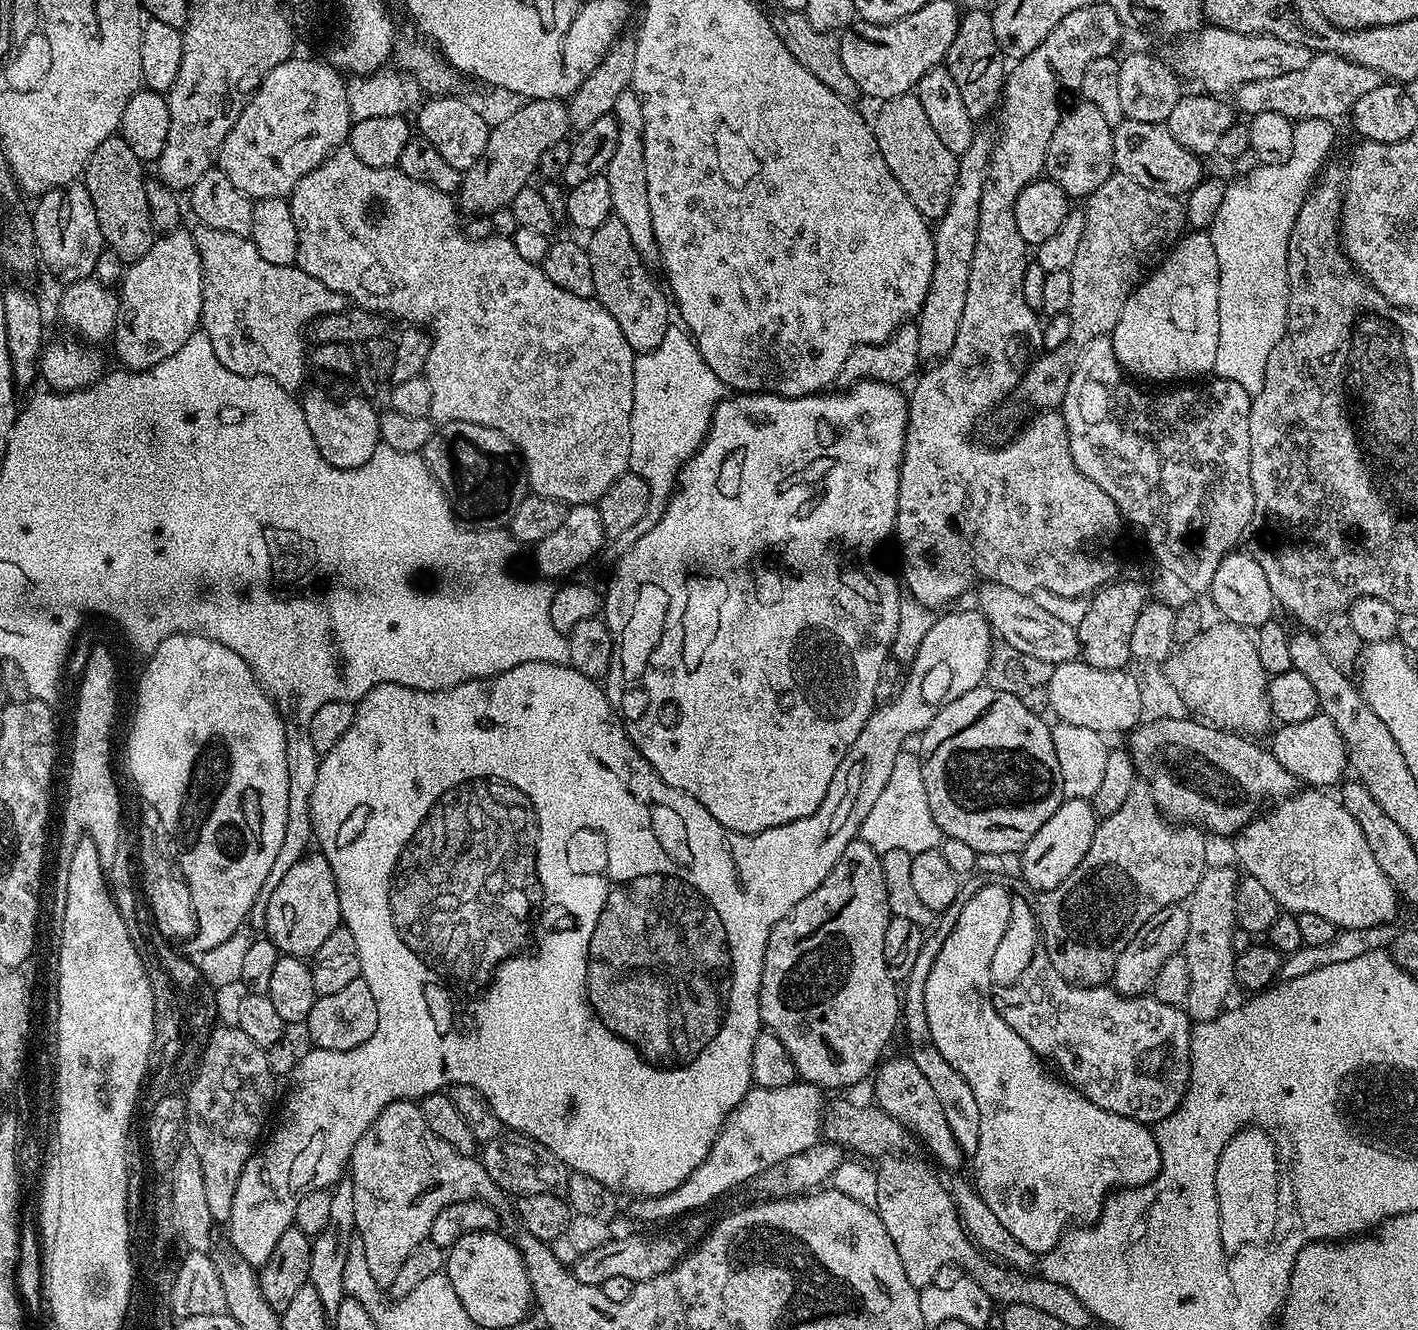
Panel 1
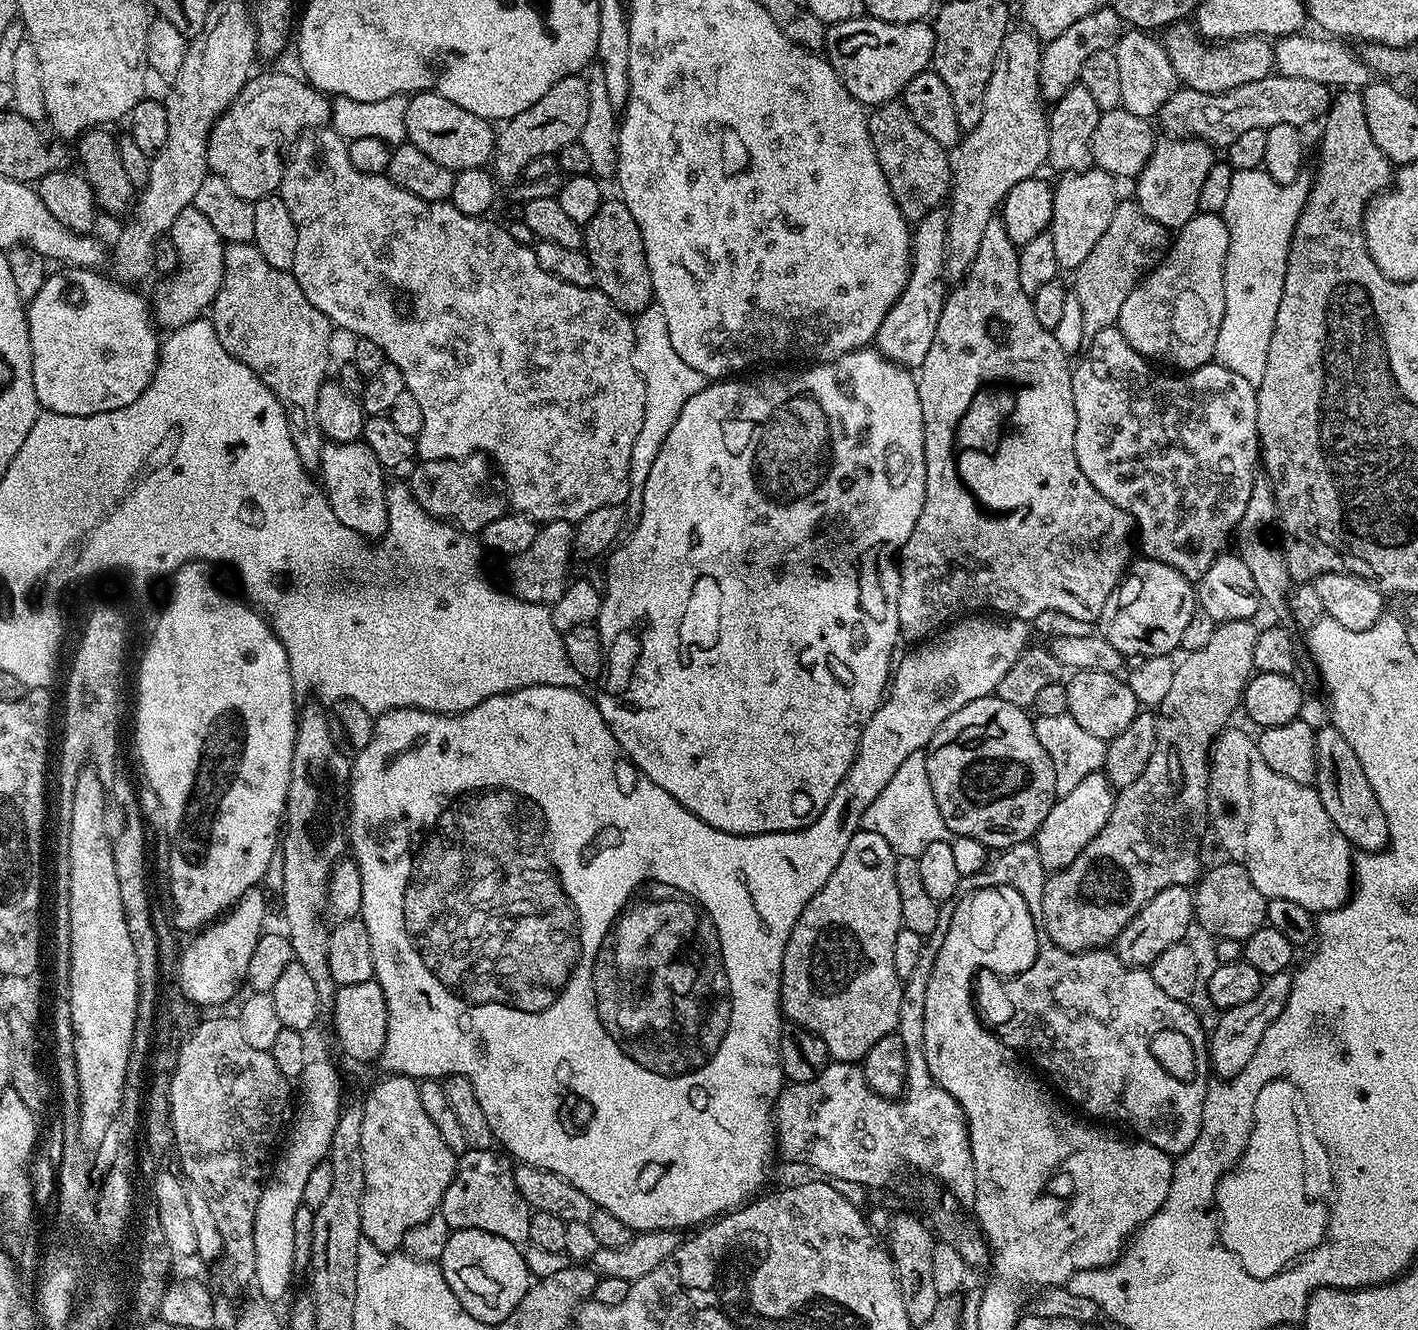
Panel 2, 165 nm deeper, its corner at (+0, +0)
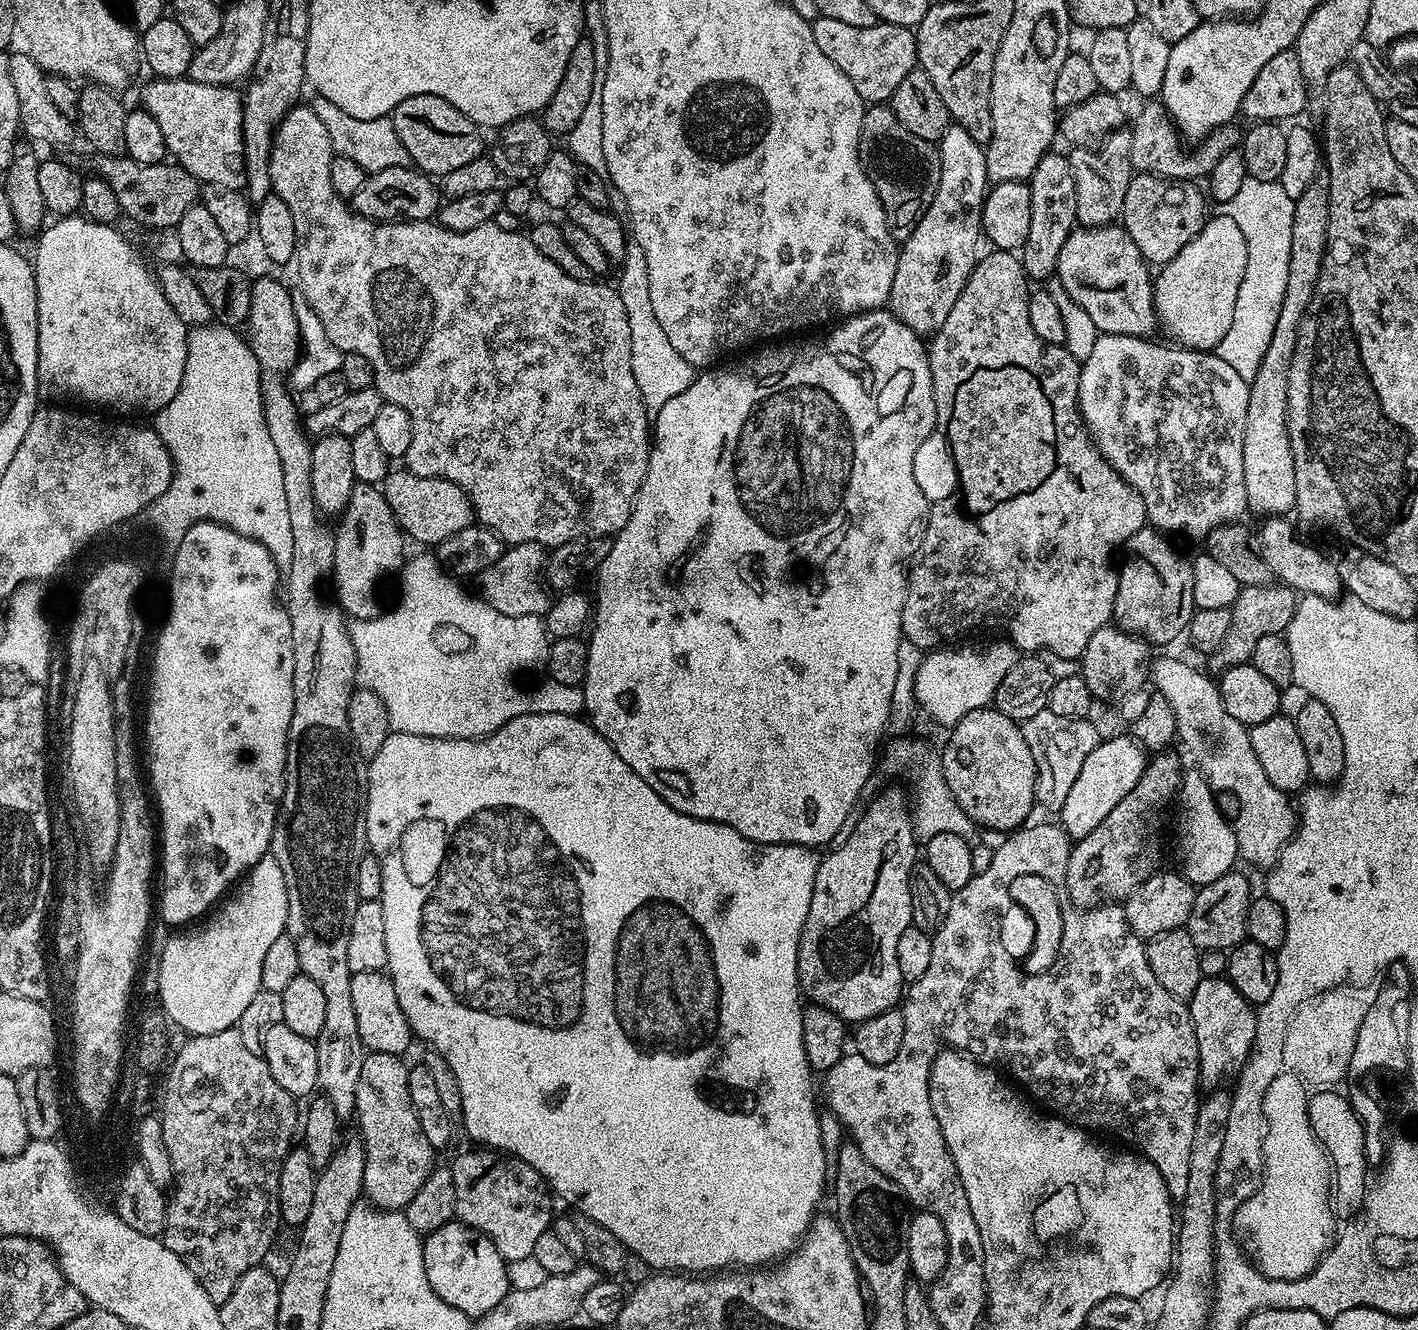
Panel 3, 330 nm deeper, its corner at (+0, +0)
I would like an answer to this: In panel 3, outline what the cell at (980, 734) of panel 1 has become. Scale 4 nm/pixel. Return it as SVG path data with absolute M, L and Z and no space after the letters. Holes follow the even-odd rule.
M989 706L966 714L966 718L951 725L949 732L952 733L940 756L940 767L958 806L981 829L993 828L1008 834L1021 827L1036 804L1034 754L1026 746L1023 727Z

